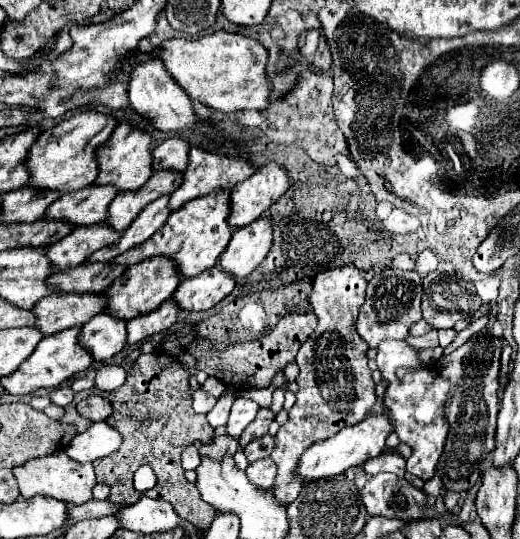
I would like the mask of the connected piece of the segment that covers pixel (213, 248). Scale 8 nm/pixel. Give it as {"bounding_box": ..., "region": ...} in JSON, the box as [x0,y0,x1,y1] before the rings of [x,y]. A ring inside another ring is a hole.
{"bounding_box":[113,192,233,278],"region":[[[213,192],[209,196],[191,200],[185,204],[179,212],[171,212],[167,218],[167,224],[155,232],[145,244],[139,244],[125,254],[117,256],[113,264],[125,264],[133,266],[153,256],[165,256],[175,262],[179,274],[183,278],[193,278],[209,268],[213,268],[221,256],[221,252],[227,248],[233,228],[227,224],[229,216],[229,192]]]}

